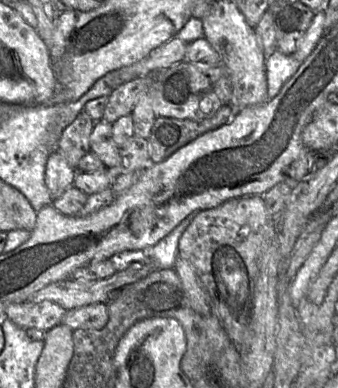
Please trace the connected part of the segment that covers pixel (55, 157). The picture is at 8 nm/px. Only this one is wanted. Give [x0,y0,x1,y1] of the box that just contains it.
[45,148,76,202]

